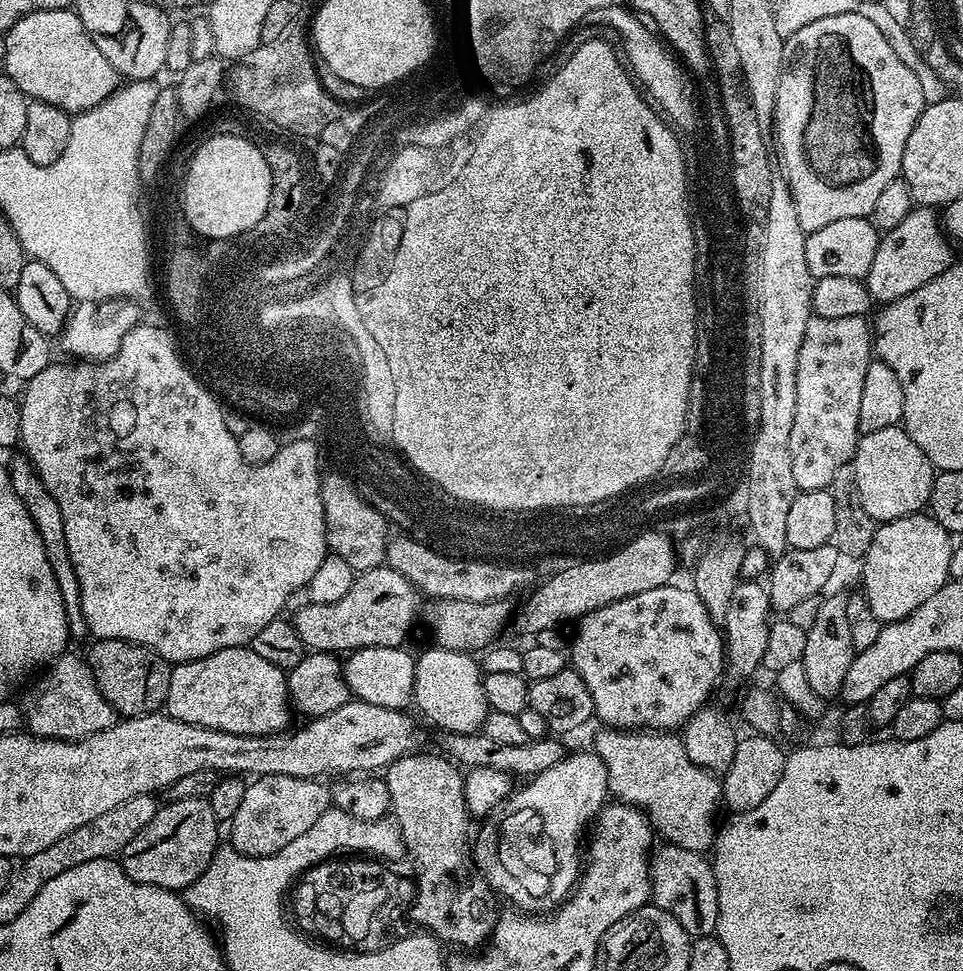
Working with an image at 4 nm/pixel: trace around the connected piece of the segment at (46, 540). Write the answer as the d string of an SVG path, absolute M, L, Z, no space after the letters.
M17 454L12 464L7 465L8 476L14 486L14 494L22 498L38 534L42 534L42 546L46 546L46 558L50 558L50 570L54 570L54 582L58 582L58 590L62 593L62 602L66 606L66 622L68 634L73 641L80 640L89 635L86 618L82 614L82 598L78 590L78 574L74 574L74 562L70 562L70 550L66 546L66 526L62 526L62 510L58 510L58 502L46 490L40 481L35 468L32 467L27 456Z

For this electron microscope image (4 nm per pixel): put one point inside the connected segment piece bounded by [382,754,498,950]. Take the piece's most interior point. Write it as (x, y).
(427, 793)

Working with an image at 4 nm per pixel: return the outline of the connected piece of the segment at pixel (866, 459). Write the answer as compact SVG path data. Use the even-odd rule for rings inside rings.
M903 427L874 430L874 434L861 436L850 463L854 466L862 506L866 506L866 514L870 514L872 520L897 520L923 513L928 508L934 469L926 454L918 450L918 442L914 442Z

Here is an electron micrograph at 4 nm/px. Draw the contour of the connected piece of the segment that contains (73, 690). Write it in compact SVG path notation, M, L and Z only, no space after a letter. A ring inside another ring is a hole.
M61 654L47 665L44 677L22 699L24 728L42 740L85 740L116 723L118 713L102 698L92 668L83 655Z

